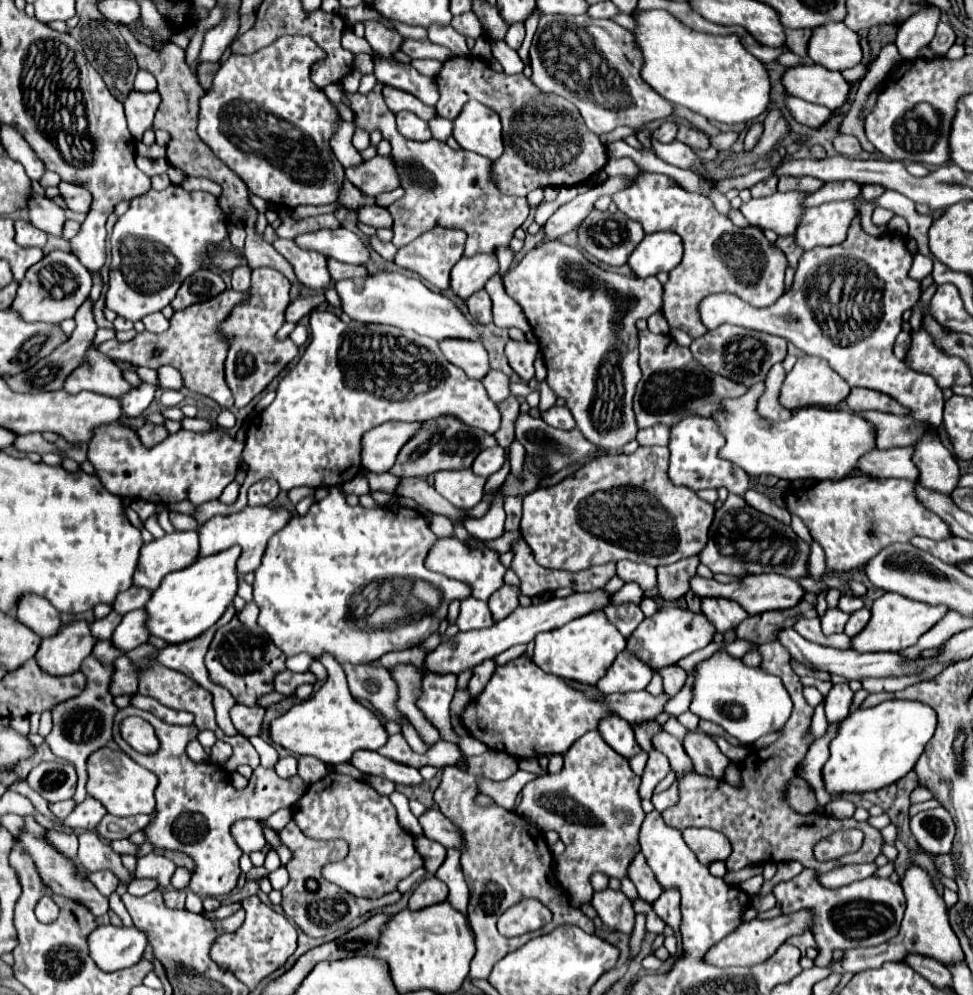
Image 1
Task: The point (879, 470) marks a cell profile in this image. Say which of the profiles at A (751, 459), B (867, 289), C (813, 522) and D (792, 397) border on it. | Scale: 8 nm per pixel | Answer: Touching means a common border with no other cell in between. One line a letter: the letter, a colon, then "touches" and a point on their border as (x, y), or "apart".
A: touches (862, 457)
B: touches (916, 463)
C: touches (888, 477)
D: apart

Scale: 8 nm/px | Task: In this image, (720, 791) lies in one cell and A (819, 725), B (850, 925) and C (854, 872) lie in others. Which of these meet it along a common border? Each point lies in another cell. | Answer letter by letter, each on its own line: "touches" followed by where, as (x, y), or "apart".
A: touches (809, 726)
B: touches (813, 868)
C: touches (847, 863)

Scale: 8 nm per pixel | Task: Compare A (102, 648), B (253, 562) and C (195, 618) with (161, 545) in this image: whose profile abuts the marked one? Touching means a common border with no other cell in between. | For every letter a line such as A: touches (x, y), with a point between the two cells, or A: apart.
A: apart
B: touches (198, 544)
C: touches (172, 572)

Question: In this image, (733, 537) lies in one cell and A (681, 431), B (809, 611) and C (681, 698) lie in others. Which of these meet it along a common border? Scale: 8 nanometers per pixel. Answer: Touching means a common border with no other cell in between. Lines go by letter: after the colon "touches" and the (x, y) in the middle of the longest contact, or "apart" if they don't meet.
A: touches (736, 494)
B: apart
C: apart

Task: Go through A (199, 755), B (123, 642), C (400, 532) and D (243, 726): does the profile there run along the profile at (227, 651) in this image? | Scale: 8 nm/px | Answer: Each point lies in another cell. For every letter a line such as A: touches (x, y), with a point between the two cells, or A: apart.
A: apart
B: apart
C: touches (265, 631)
D: touches (245, 705)

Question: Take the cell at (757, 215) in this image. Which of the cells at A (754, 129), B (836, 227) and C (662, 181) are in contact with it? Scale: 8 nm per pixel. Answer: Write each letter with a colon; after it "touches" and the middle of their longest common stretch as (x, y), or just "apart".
A: apart
B: touches (799, 222)
C: touches (757, 227)

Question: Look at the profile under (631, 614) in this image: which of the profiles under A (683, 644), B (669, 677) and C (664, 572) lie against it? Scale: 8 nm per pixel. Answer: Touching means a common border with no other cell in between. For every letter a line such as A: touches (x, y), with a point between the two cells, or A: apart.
A: touches (636, 628)
B: apart
C: apart

